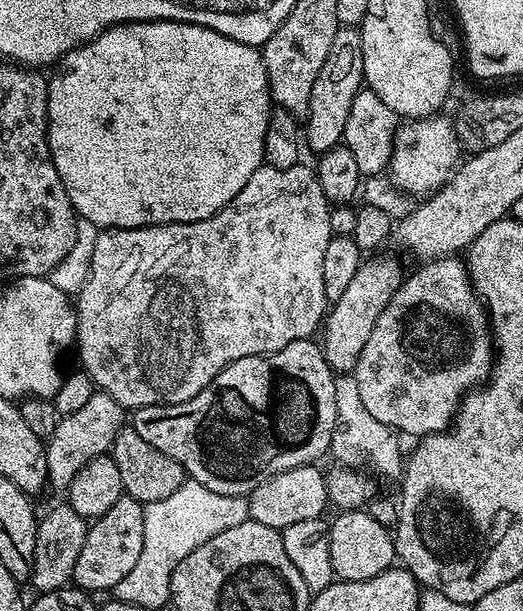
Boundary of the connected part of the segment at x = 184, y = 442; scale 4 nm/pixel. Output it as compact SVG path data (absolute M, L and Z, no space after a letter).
M289 342L289 346L267 356L241 358L225 366L225 370L221 370L201 394L189 398L189 402L141 406L134 409L132 416L135 417L132 420L130 417L130 427L135 428L149 446L157 446L161 454L169 454L169 458L181 462L190 479L209 486L209 490L217 494L248 497L261 482L295 468L295 452L303 452L315 434L315 428L307 426L317 426L319 402L309 384L295 376L295 342Z

